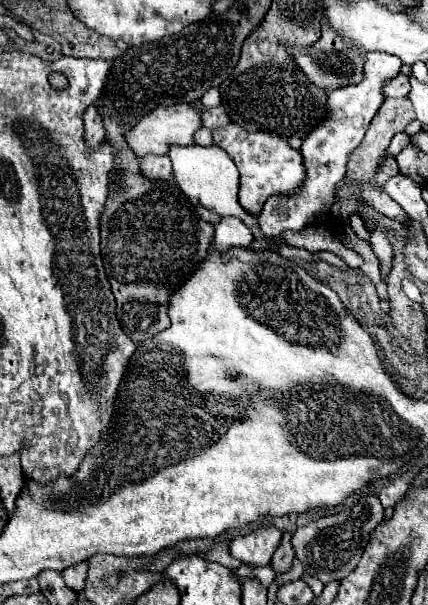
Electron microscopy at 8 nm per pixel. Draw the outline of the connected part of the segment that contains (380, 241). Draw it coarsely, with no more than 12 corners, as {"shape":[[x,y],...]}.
{"shape":[[372,233],[370,245],[382,271],[392,261],[392,245],[384,233]]}

